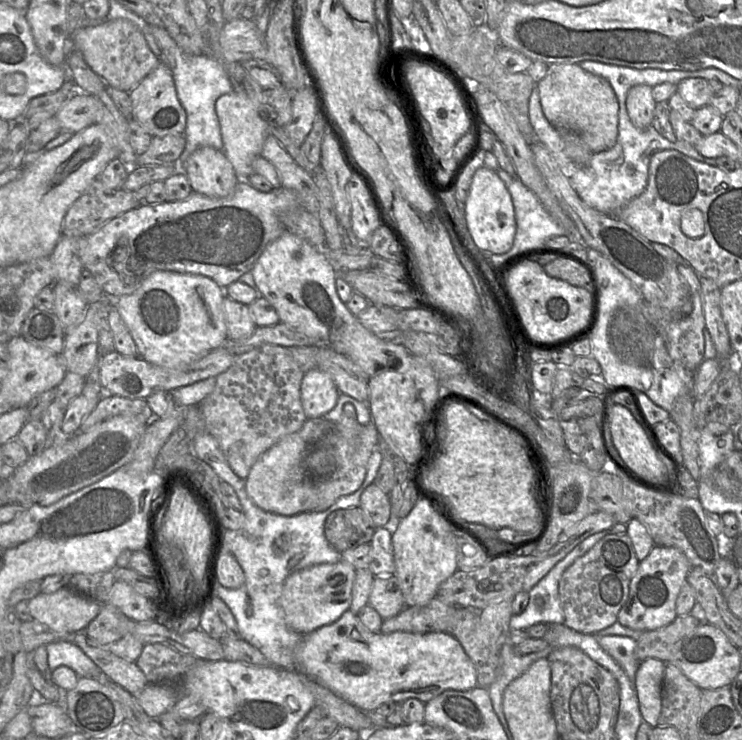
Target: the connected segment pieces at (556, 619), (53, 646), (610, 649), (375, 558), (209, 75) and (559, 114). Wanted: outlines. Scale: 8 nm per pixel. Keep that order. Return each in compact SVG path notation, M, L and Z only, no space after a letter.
M615 524L609 531L595 533L571 550L560 562L558 562L535 586L528 592L529 602L526 609L520 614L513 614L509 620L509 631L525 631L537 623L564 624L565 616L559 598L559 582L565 570L576 559L583 556L598 540L606 534L626 534L626 524Z
M54 641L45 646L49 668L67 666L73 669L80 677L96 678L100 674L96 664L70 641Z
M606 635L600 637L597 642L622 667L633 684L641 662L635 655L637 641L625 636Z
M377 527L371 542L368 569L374 576L392 576L395 574L395 562L392 546L392 532L386 527Z
M151 25L151 30L159 44L160 58L172 73L178 98L186 112L186 128L183 133L185 148L176 162L184 172L186 160L196 149L205 146L222 149L223 141L215 103L220 96L234 91L234 87L222 60L205 55L188 55L164 28Z
M551 64L545 77L536 83L540 104L547 120L560 131L580 136L593 152L611 148L618 136L619 103L610 83L575 64Z

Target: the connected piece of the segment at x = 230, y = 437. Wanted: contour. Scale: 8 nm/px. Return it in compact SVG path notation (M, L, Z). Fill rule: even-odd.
M263 345L237 356L233 364L216 377L215 388L201 403L206 430L218 441L234 472L245 479L260 456L283 437L297 432L308 419L301 402L301 370L290 349L278 345Z

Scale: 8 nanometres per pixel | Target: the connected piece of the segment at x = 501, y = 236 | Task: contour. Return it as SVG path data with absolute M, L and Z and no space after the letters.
M480 167L474 172L465 200L465 216L472 240L481 251L503 254L511 249L516 233L514 207L511 195L496 171Z

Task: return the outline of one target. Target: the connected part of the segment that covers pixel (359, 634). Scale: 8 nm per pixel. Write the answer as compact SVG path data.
M350 609L337 621L304 634L295 660L308 677L366 713L386 702L402 703L415 698L427 703L448 690L477 687L474 665L451 634L372 633Z

